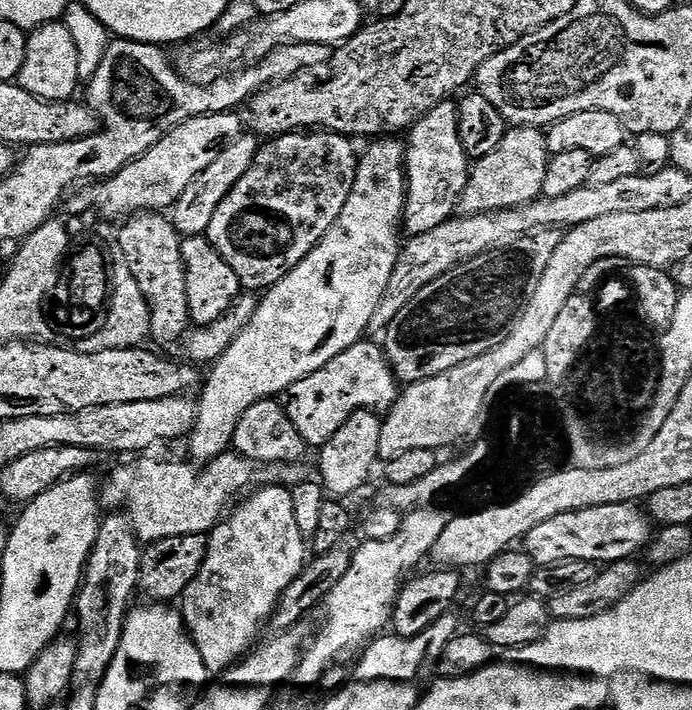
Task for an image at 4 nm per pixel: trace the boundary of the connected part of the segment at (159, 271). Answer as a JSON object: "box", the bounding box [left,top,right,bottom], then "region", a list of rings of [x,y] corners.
{"box":[117,213,190,344],"region":[[[136,213],[120,227],[117,251],[128,264],[127,275],[132,278],[135,291],[142,294],[148,307],[151,339],[160,344],[179,341],[190,327],[186,278],[181,260],[181,237],[163,213]]]}

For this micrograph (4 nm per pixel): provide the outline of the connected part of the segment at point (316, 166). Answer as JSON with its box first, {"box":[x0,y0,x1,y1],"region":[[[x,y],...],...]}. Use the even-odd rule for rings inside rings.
{"box":[206,130,358,294],"region":[[[323,130],[291,132],[261,143],[250,170],[238,178],[230,194],[226,194],[218,210],[214,210],[206,233],[214,250],[218,250],[230,270],[238,274],[241,289],[260,294],[274,287],[285,272],[298,266],[298,262],[318,246],[326,230],[334,226],[338,214],[342,214],[342,206],[346,206],[346,198],[350,198],[356,177],[358,148],[356,152],[352,144],[355,143],[347,136]]]}

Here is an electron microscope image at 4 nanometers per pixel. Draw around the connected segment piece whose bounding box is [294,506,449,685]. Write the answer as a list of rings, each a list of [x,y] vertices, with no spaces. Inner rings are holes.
[[[436,506],[414,508],[403,513],[398,530],[393,536],[385,540],[364,540],[361,548],[357,547],[353,551],[346,574],[342,574],[338,586],[329,590],[322,601],[324,621],[321,622],[316,637],[313,640],[311,637],[303,649],[300,665],[294,673],[295,683],[319,685],[325,672],[339,661],[336,660],[339,656],[367,645],[389,627],[392,606],[396,603],[402,581],[409,575],[407,572],[424,558],[426,560],[431,557],[434,542],[438,542],[442,530],[446,530],[449,517],[440,516],[438,509]]]

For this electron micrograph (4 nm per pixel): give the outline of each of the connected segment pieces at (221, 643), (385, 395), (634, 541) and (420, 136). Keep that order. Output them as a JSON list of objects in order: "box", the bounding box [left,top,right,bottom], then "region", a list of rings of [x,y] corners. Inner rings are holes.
[{"box":[178,486,306,674],"region":[[[264,486],[259,490],[253,491],[247,498],[241,499],[239,503],[221,519],[220,523],[212,529],[208,536],[206,558],[202,562],[198,574],[188,583],[183,596],[181,596],[178,601],[178,611],[184,618],[184,627],[188,635],[191,636],[194,646],[198,646],[198,654],[202,654],[202,662],[208,667],[209,673],[223,674],[227,672],[233,664],[237,663],[237,661],[257,643],[256,635],[259,634],[260,627],[262,627],[263,624],[267,625],[269,621],[271,621],[272,612],[278,606],[278,602],[282,598],[286,586],[290,586],[290,582],[294,582],[294,578],[298,578],[298,574],[304,569],[306,563],[304,548],[306,552],[306,537],[302,534],[302,530],[298,530],[298,521],[294,519],[294,498],[292,497],[291,491],[284,486]]]},{"box":[282,342,398,450],"region":[[[361,342],[342,350],[338,358],[330,358],[322,370],[314,370],[306,378],[294,382],[282,394],[286,418],[294,426],[309,449],[318,450],[330,438],[334,438],[338,426],[350,418],[350,414],[365,410],[387,410],[396,402],[398,381],[384,356],[379,343]]]},{"box":[522,503,654,568],"region":[[[635,503],[590,506],[546,518],[546,522],[534,526],[534,530],[524,536],[522,551],[541,568],[564,564],[568,560],[591,560],[597,565],[607,566],[633,559],[647,548],[653,535],[654,525],[647,511]]]},{"box":[402,103,470,237],"region":[[[455,103],[440,104],[431,108],[407,133],[409,136],[404,149],[406,203],[402,224],[409,237],[426,234],[426,230],[442,226],[453,219],[457,211],[470,171],[468,155],[462,150],[462,142],[458,138],[457,111]]]}]

